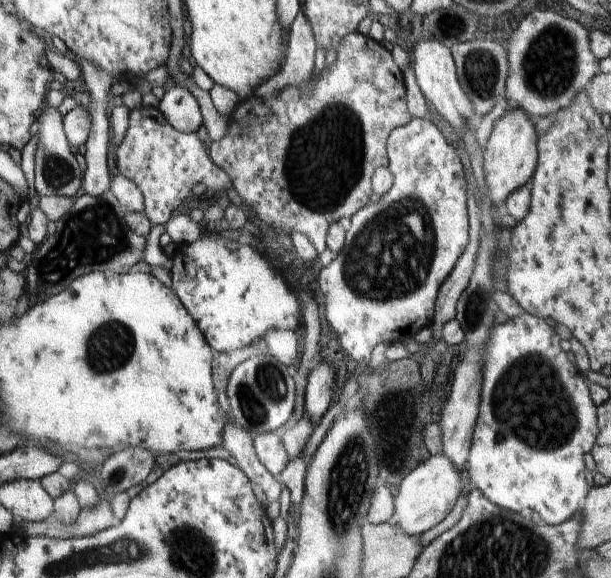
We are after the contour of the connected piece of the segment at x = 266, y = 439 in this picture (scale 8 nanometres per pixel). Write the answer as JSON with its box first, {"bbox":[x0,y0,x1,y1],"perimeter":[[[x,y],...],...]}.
{"bbox":[252,432,289,478],"perimeter":[[[275,432],[259,434],[252,442],[259,461],[271,475],[278,478],[289,461],[281,436]]]}

